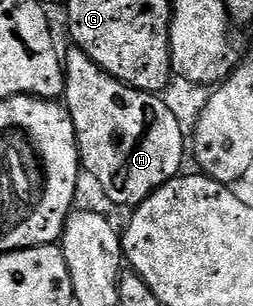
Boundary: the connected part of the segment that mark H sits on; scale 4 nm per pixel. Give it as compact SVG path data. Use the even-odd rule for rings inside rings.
M75 47L69 50L62 57L62 101L76 128L82 169L98 178L113 206L138 206L158 187L181 176L185 168L186 137L163 96L129 89L98 67L86 51Z

